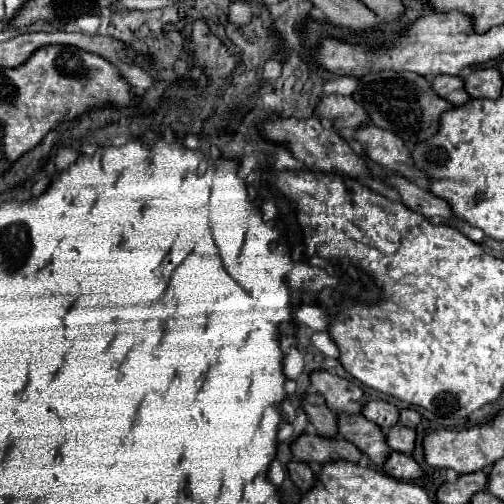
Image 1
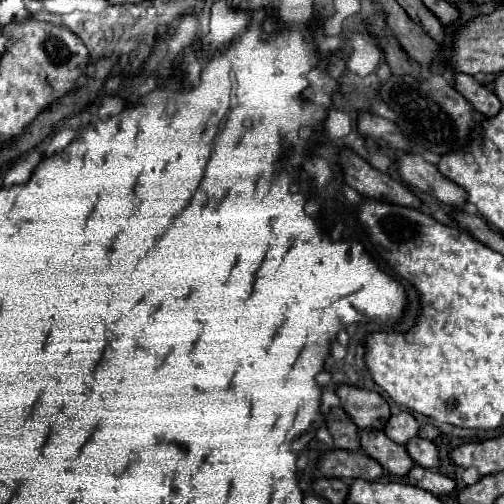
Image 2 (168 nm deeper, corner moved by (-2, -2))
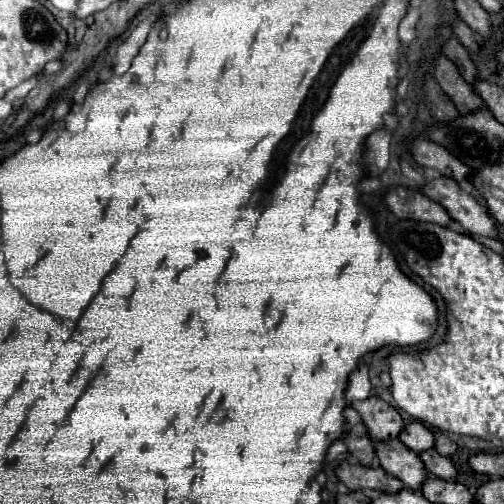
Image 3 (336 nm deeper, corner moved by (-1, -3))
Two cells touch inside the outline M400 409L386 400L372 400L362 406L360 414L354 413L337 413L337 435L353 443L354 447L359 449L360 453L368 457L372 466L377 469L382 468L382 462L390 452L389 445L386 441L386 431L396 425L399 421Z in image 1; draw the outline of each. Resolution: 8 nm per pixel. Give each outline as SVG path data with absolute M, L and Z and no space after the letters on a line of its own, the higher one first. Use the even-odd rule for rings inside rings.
M372 400L362 406L361 416L387 431L399 421L400 409L386 400Z
M337 413L337 435L353 443L360 453L368 457L372 466L382 468L382 462L390 452L386 441L386 431L368 421L360 414Z

